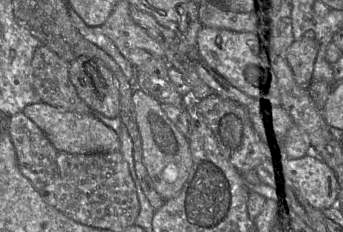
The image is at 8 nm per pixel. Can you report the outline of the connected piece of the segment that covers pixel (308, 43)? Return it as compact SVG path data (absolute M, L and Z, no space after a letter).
M304 37L294 40L288 49L288 61L296 82L302 87L309 87L314 71L314 64L319 50L316 39Z

